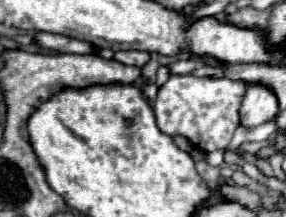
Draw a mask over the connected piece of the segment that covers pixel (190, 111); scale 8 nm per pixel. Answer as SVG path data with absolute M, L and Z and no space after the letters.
M170 75L170 79L158 89L158 97L154 101L158 129L166 135L184 135L206 153L226 149L238 127L238 109L244 93L246 85L242 81Z

